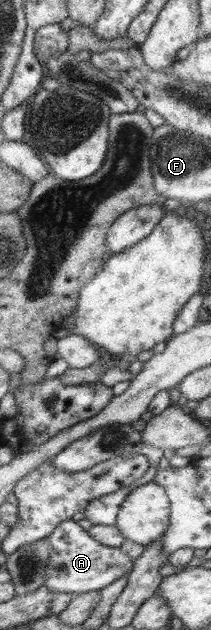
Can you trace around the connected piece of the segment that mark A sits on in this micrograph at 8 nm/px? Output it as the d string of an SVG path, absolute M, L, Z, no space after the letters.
M72 519L59 522L48 536L51 551L44 573L43 585L52 592L63 592L72 596L95 591L129 574L133 564L120 547L109 547L96 542L86 530Z

